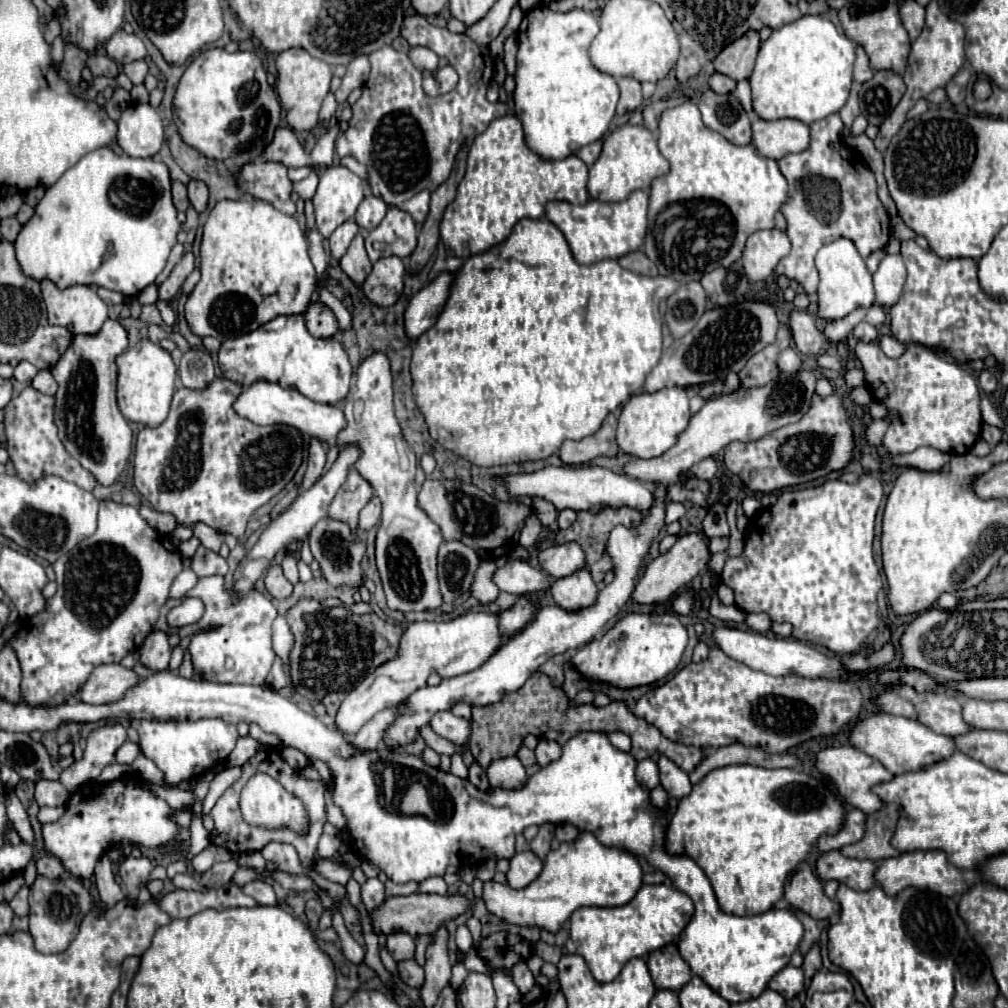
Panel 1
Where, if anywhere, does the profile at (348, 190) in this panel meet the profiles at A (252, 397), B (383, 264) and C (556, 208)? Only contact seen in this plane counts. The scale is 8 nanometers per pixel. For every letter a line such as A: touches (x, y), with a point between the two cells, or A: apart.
A: apart
B: apart
C: apart

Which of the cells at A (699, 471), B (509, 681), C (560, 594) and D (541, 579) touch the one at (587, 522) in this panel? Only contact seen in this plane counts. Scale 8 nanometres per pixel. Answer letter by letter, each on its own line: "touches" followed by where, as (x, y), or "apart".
A: apart
B: touches (609, 536)
C: touches (591, 575)
D: apart

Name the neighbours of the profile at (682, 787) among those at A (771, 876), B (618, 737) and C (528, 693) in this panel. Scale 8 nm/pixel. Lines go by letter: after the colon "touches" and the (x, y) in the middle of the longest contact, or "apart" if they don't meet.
A: touches (687, 794)
B: apart
C: touches (674, 762)

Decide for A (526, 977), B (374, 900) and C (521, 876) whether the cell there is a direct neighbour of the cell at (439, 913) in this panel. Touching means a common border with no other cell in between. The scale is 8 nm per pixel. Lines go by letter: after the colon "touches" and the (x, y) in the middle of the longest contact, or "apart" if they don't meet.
A: apart
B: touches (379, 906)
C: apart

